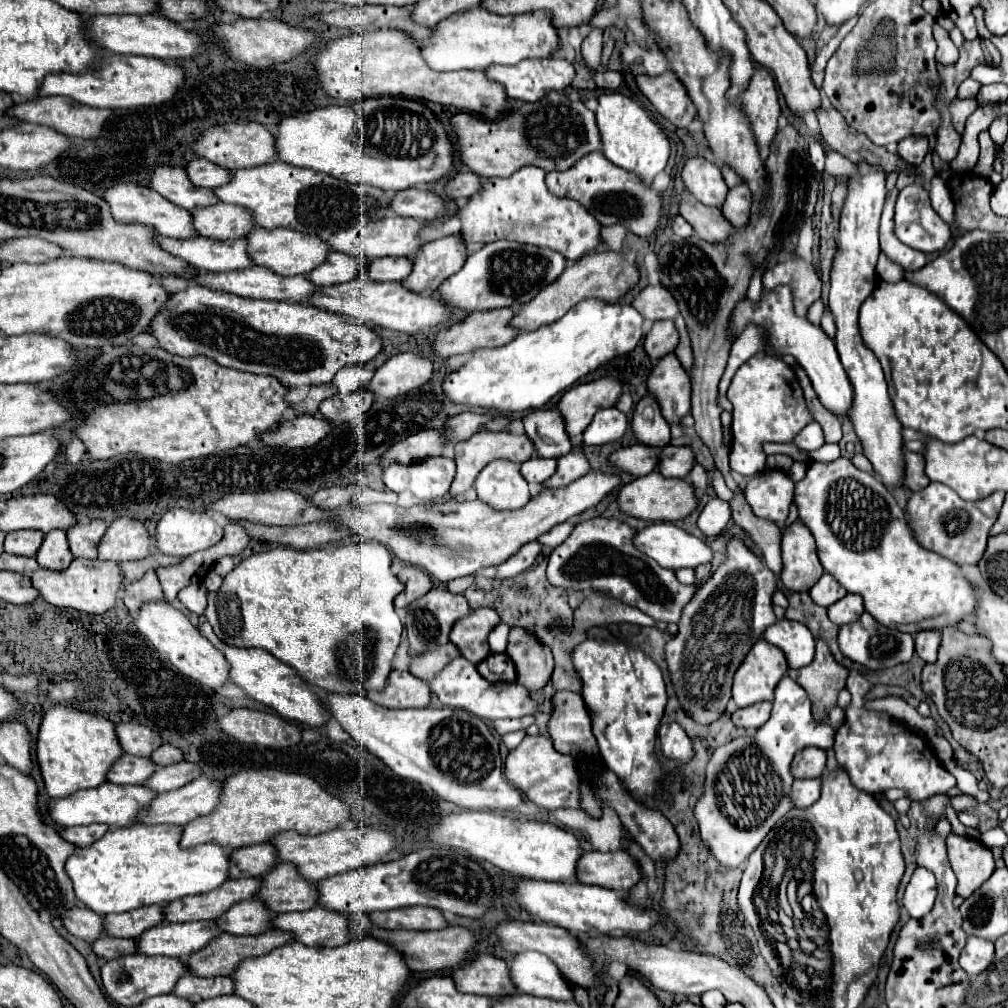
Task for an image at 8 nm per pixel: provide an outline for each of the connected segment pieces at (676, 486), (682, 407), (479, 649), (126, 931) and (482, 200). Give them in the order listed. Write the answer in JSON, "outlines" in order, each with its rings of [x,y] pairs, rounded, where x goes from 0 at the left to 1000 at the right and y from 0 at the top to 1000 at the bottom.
{"outlines":[[[[646,468],[642,472],[630,474],[622,482],[618,482],[614,486],[612,500],[614,500],[614,506],[620,512],[630,512],[630,514],[636,514],[636,516],[642,516],[642,518],[676,516],[676,514],[684,512],[691,504],[688,482],[684,482],[682,478],[678,478],[674,474],[672,476],[670,474],[660,474],[654,468]]],[[[662,351],[648,363],[642,375],[642,387],[656,403],[656,411],[662,419],[674,421],[674,417],[684,411],[686,379],[670,351]]],[[[483,602],[469,605],[463,613],[457,613],[449,621],[447,637],[455,643],[459,653],[463,653],[467,659],[475,659],[485,651],[483,631],[495,617],[495,609]]],[[[140,899],[124,907],[106,907],[102,911],[102,923],[114,931],[136,931],[140,925],[156,919],[162,913],[158,899]]],[[[519,165],[517,169],[509,171],[505,177],[485,177],[479,179],[479,185],[473,192],[469,192],[459,206],[455,206],[453,214],[457,218],[457,236],[461,242],[465,240],[477,240],[485,242],[491,238],[511,238],[515,242],[527,242],[527,244],[541,244],[555,252],[559,252],[563,258],[574,258],[578,252],[590,248],[596,242],[596,222],[574,202],[561,196],[551,196],[545,192],[541,182],[541,169],[533,165]]]]}

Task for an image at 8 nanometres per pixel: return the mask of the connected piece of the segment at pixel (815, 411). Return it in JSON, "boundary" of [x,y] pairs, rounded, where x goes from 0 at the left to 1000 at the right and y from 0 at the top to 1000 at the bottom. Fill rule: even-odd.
{"boundary":[[[791,365],[791,375],[793,375],[793,381],[797,385],[803,409],[807,411],[807,415],[814,421],[814,425],[818,429],[818,438],[832,438],[834,437],[834,417],[826,409],[818,407],[818,403],[813,399],[813,395],[811,395],[797,365]]]}

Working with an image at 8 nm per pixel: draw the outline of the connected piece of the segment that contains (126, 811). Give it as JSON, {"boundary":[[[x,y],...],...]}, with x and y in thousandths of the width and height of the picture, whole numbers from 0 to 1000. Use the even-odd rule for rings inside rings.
{"boundary":[[[102,776],[96,782],[88,784],[76,784],[68,788],[66,792],[51,792],[49,794],[49,810],[57,819],[80,819],[80,817],[92,817],[102,815],[106,819],[130,819],[136,817],[136,806],[142,800],[148,800],[148,796],[154,792],[152,784],[144,784],[144,780],[116,780]]]}

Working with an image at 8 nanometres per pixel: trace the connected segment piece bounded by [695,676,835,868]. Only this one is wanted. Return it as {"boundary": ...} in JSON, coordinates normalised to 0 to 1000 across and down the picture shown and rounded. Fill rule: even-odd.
{"boundary":[[[779,671],[771,679],[771,685],[769,685],[765,712],[747,730],[731,732],[727,736],[721,736],[719,740],[713,740],[701,758],[699,788],[689,800],[689,812],[693,815],[697,835],[703,837],[703,843],[707,845],[707,849],[711,853],[715,853],[723,861],[731,861],[737,857],[737,853],[753,839],[753,835],[769,819],[769,815],[787,802],[787,798],[783,796],[783,784],[787,778],[783,760],[785,760],[789,746],[793,746],[801,740],[813,741],[817,744],[824,742],[827,738],[827,730],[828,726],[822,722],[822,718],[807,716],[805,696],[803,696],[801,687],[789,675]]]}

